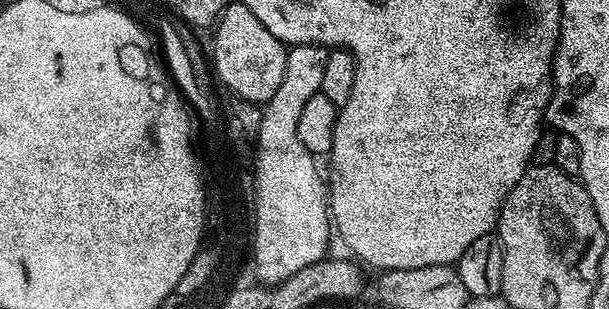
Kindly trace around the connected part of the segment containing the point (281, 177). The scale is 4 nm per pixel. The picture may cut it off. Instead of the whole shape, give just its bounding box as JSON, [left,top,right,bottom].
[253,44,333,286]

